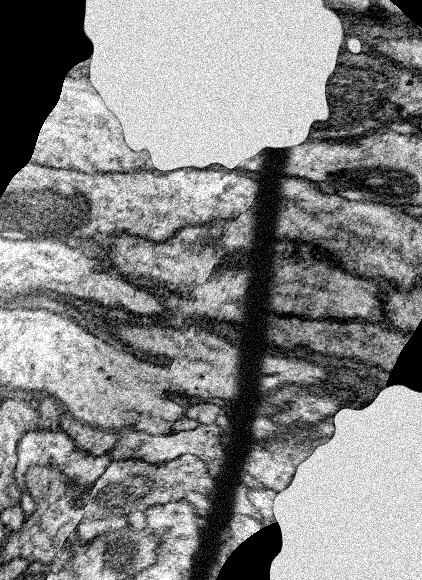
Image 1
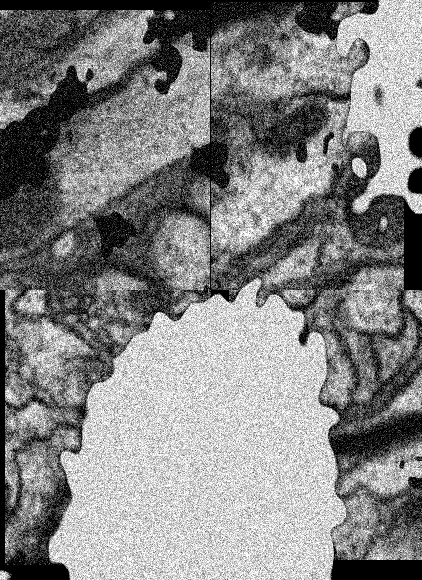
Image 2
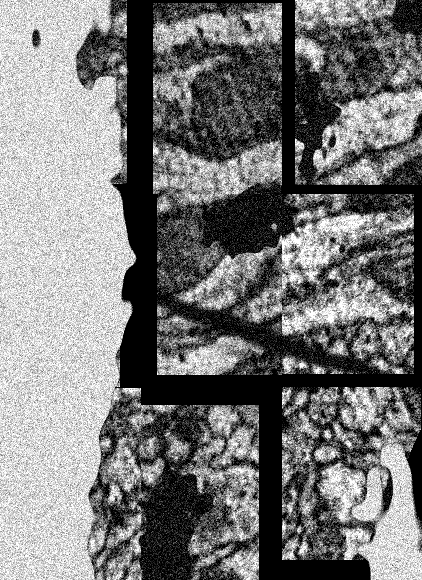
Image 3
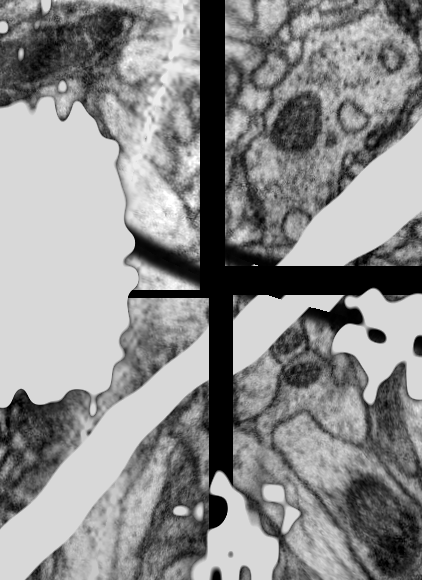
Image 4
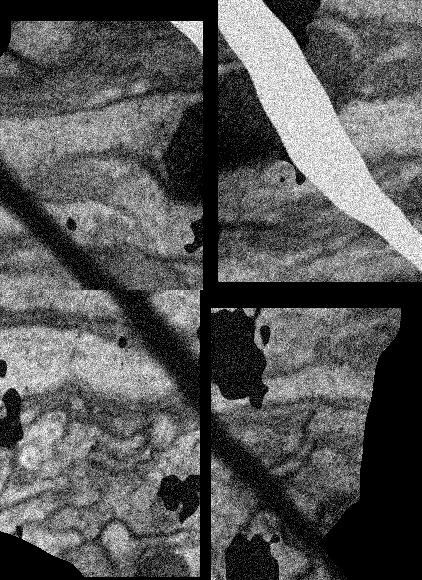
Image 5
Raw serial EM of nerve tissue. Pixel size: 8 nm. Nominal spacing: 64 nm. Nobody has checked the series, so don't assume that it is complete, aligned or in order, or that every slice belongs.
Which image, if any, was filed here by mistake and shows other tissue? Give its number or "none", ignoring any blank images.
4

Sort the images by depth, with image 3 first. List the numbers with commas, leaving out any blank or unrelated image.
3, 5, 2, 1

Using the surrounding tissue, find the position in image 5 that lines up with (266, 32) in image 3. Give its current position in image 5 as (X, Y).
(326, 2)

